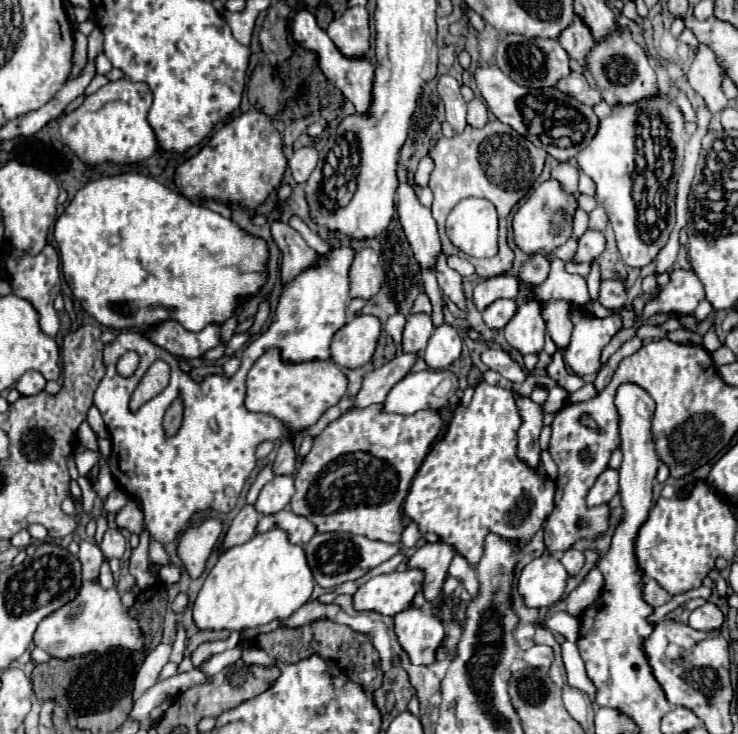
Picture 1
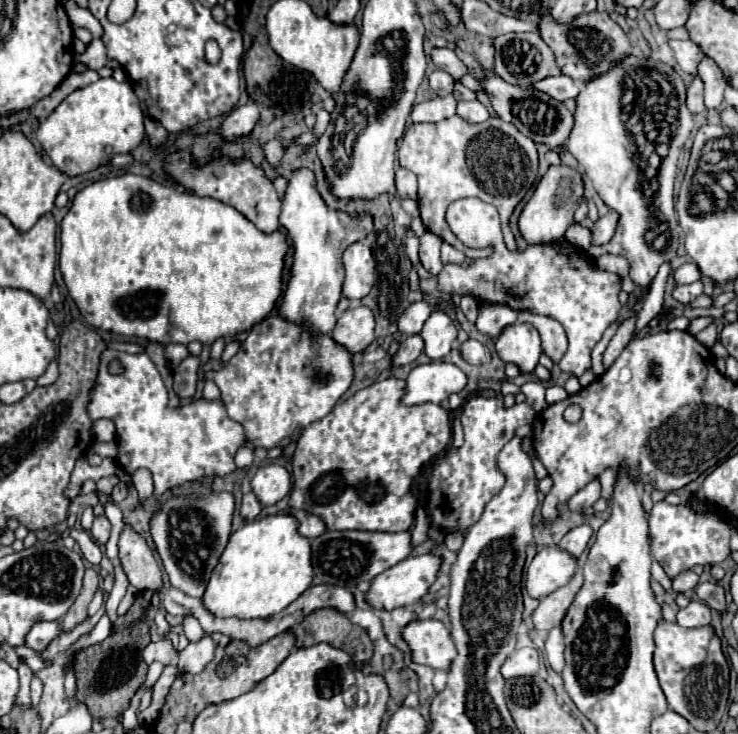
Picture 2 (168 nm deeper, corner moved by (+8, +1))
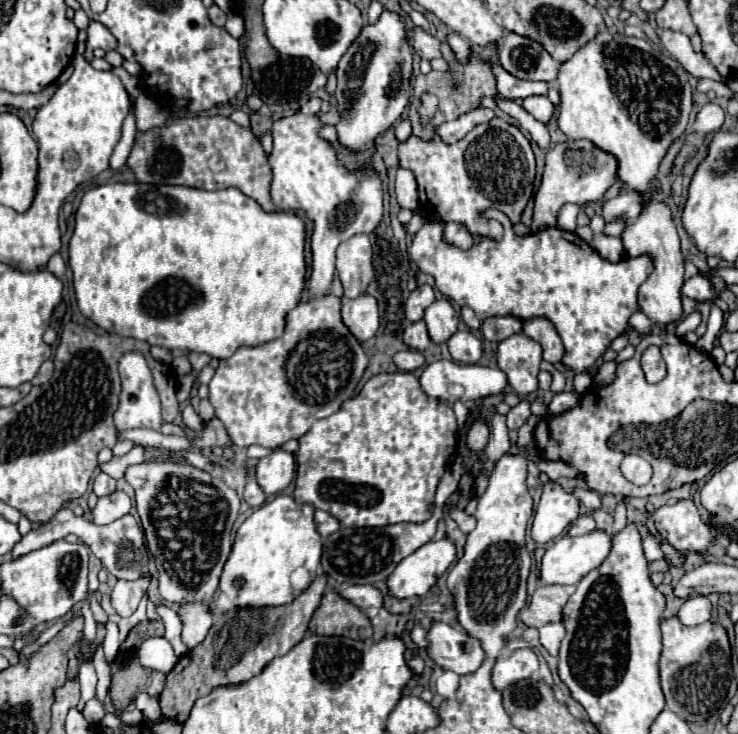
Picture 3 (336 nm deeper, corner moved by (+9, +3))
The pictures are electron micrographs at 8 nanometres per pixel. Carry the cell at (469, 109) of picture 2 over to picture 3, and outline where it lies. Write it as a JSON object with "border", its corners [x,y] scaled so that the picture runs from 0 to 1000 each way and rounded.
{"border":[[[650,149],[650,151],[637,151],[634,157],[626,157],[618,165],[607,165],[599,168],[593,173],[593,184],[602,195],[618,195],[623,192],[634,178],[640,178],[645,170],[650,168],[661,168],[664,162],[669,162],[669,151],[667,149]]]}

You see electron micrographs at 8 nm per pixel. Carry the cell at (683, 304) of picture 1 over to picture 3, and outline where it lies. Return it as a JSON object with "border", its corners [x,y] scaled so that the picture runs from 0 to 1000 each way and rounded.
{"border":[[[949,375],[932,380],[927,386],[927,391],[924,391],[924,399],[932,402],[935,407],[943,407],[943,410],[959,410],[959,407],[967,405],[967,396],[965,396],[962,386],[954,377],[949,377]]]}

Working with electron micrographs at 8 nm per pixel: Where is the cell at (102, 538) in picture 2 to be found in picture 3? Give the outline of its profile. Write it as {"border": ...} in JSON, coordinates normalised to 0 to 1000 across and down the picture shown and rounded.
{"border":[[[154,669],[133,680],[130,691],[125,693],[125,707],[127,713],[144,715],[144,713],[152,713],[154,707],[163,707],[173,696],[176,696],[176,677],[168,669]]]}

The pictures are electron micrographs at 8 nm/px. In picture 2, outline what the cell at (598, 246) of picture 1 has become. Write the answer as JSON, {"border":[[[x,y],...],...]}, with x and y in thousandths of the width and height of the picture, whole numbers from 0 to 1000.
{"border":[[[825,287],[801,309],[801,334],[820,334],[828,328],[836,309],[836,290]]]}

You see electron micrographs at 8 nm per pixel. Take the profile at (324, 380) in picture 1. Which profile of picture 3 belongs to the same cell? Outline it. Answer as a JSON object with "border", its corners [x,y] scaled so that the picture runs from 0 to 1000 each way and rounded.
{"border":[[[442,399],[436,405],[428,405],[428,407],[417,410],[417,413],[407,413],[398,424],[390,426],[388,437],[390,437],[388,440],[388,451],[385,451],[385,456],[379,462],[371,462],[371,465],[366,465],[360,470],[352,470],[352,473],[325,473],[325,478],[320,478],[312,489],[298,492],[290,514],[282,522],[282,533],[285,533],[282,544],[285,544],[287,554],[290,554],[290,563],[301,574],[312,601],[317,606],[322,606],[322,609],[335,610],[336,606],[355,606],[355,609],[363,609],[363,612],[374,612],[374,609],[382,609],[390,598],[407,598],[423,582],[423,576],[428,571],[447,568],[450,563],[455,563],[463,554],[466,546],[472,546],[480,538],[480,533],[482,533],[482,527],[485,527],[485,522],[488,522],[488,516],[493,511],[493,503],[499,500],[499,486],[496,486],[488,465],[472,451],[472,446],[466,443],[463,432],[461,432],[461,405],[455,405],[450,399]]]}

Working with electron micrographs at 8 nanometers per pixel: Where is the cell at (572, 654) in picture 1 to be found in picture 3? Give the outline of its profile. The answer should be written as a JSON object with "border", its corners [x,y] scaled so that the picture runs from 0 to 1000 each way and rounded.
{"border":[[[756,846],[756,849],[740,849],[732,854],[732,876],[753,895],[756,892],[756,884],[759,884],[759,873],[764,871],[767,865],[767,857],[764,851]]]}

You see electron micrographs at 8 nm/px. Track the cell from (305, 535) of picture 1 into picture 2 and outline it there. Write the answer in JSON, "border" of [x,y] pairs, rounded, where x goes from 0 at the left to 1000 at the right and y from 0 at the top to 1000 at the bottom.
{"border":[[[389,693],[386,699],[402,704],[402,710],[405,710],[402,723],[405,723],[411,732],[416,732],[416,734],[427,734],[427,732],[432,732],[432,729],[440,723],[440,713],[438,713],[432,704],[424,704],[421,699],[413,699],[413,696],[408,696],[408,693]]]}

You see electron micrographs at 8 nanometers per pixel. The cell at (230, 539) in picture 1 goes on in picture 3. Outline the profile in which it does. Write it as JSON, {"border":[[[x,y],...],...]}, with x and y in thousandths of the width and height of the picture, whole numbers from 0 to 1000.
{"border":[[[344,653],[333,661],[333,669],[331,669],[331,683],[333,683],[339,691],[352,691],[352,688],[360,683],[360,674],[358,674],[355,663],[352,663]]]}

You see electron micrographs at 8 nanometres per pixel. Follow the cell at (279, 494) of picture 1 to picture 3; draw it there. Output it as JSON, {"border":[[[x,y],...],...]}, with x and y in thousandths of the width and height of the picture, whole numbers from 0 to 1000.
{"border":[[[382,609],[355,623],[347,634],[347,653],[360,674],[382,672],[398,653],[398,644],[401,644],[398,620],[385,614]]]}

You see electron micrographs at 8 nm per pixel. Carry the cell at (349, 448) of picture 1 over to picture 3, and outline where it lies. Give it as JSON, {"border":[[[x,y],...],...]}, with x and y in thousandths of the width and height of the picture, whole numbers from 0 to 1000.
{"border":[[[537,505],[537,508],[518,508],[504,514],[501,519],[496,519],[496,525],[491,527],[491,533],[472,544],[458,563],[442,568],[442,571],[431,571],[423,584],[407,595],[407,612],[401,614],[401,631],[404,631],[404,647],[401,647],[401,666],[398,666],[398,680],[404,685],[423,685],[428,693],[444,696],[450,699],[455,707],[461,707],[463,715],[469,718],[520,718],[520,715],[531,715],[531,713],[545,713],[545,710],[556,710],[556,713],[575,713],[585,704],[585,685],[588,685],[588,672],[591,663],[607,636],[607,625],[612,628],[618,620],[618,568],[615,560],[607,549],[583,541],[572,533],[566,514],[561,514],[558,508],[550,505]]]}

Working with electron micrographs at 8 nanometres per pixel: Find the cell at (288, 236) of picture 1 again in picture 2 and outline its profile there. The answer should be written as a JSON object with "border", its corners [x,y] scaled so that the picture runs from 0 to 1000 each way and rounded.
{"border":[[[234,208],[226,214],[226,233],[232,241],[237,241],[245,252],[259,257],[264,266],[275,268],[289,268],[294,274],[302,274],[313,282],[318,282],[327,293],[332,293],[351,315],[356,317],[373,317],[381,312],[378,307],[378,290],[381,290],[381,274],[375,271],[373,255],[362,241],[356,238],[354,230],[343,228],[340,222],[327,222],[327,225],[313,225],[302,217],[286,219],[275,230],[262,230],[259,217],[253,208]]]}

